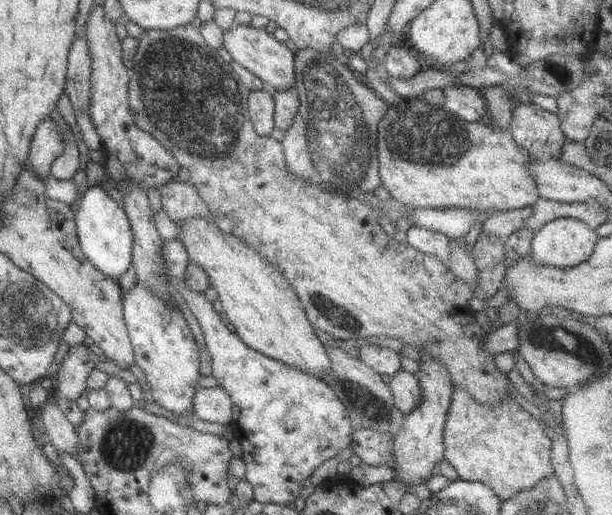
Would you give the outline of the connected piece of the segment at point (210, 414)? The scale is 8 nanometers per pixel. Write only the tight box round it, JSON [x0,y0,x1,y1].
[193,387,234,424]

